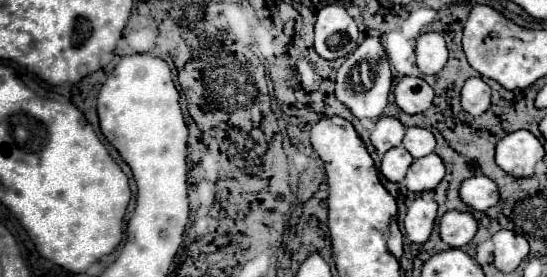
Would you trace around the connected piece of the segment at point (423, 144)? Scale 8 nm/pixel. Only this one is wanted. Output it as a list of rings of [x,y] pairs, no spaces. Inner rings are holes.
[[[407,128],[403,144],[401,144],[413,158],[423,158],[433,152],[435,136],[425,128]]]

